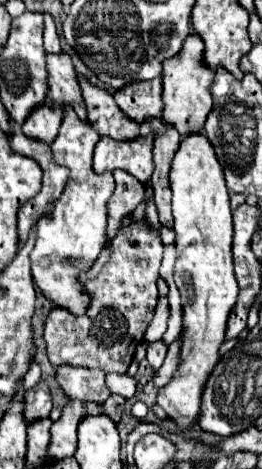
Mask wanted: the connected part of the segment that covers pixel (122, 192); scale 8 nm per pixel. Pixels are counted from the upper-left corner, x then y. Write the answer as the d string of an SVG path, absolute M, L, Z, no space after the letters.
M116 169L114 179L116 179L116 191L108 201L108 227L106 227L108 241L112 241L118 235L124 217L130 215L144 199L144 185L138 183L134 177L130 177L130 173Z

